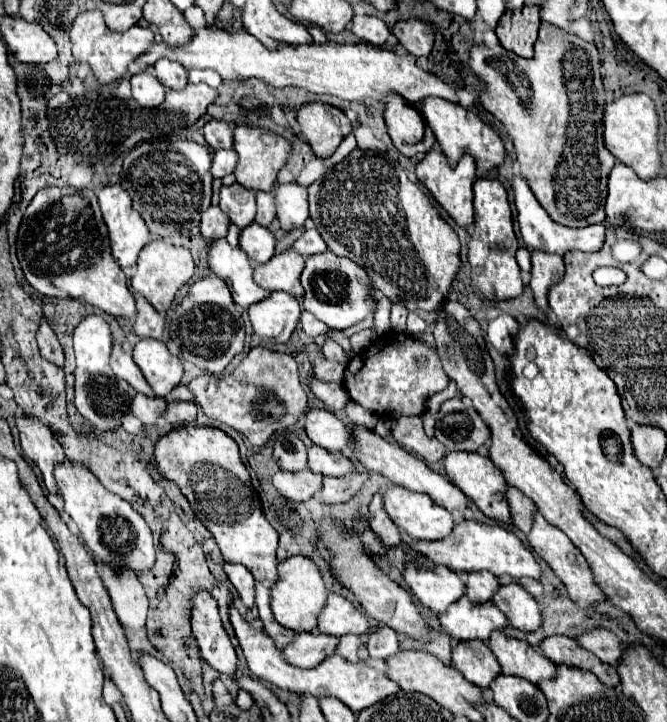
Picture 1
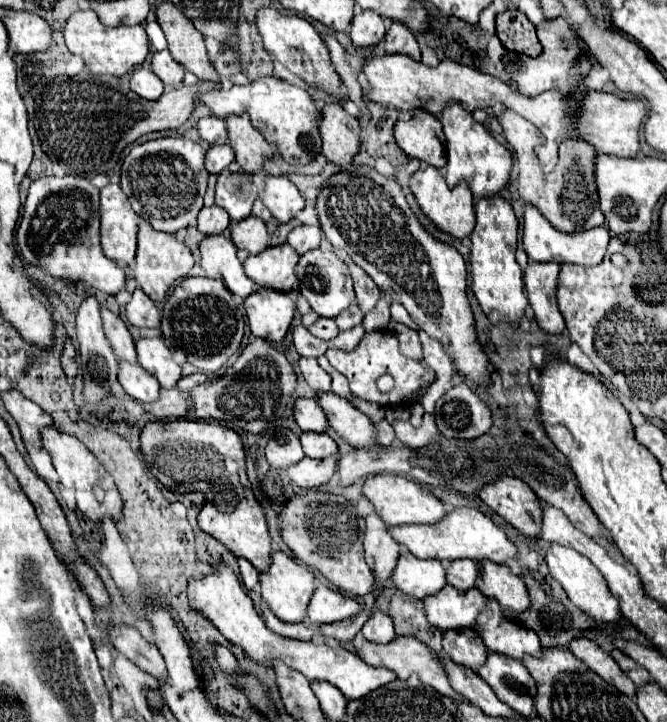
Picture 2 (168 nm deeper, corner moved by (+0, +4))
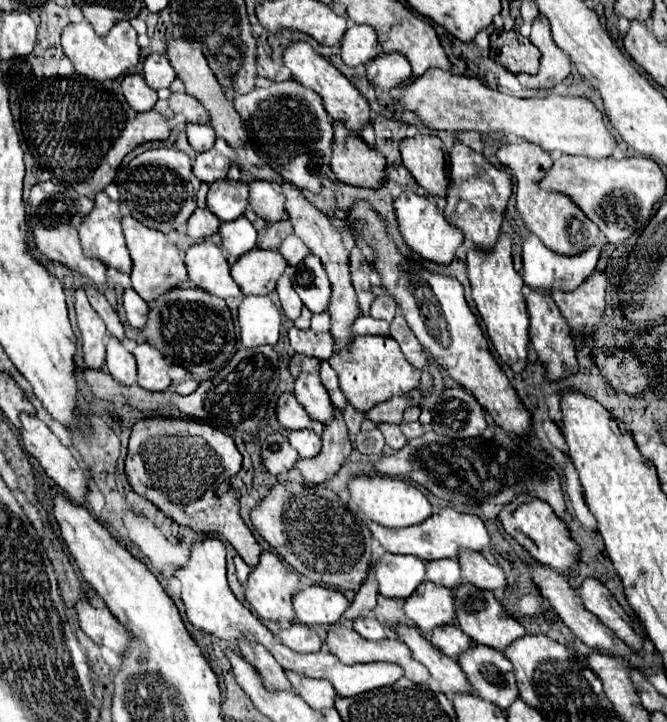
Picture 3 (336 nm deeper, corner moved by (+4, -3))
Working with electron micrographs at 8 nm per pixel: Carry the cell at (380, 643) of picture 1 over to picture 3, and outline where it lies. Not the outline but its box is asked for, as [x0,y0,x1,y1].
[353,614,389,640]

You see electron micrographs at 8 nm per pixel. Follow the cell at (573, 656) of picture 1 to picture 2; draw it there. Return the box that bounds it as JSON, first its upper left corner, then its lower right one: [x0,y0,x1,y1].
[569,637,635,697]

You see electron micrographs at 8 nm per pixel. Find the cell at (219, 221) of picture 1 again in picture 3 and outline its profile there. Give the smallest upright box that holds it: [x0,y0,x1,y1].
[187,208,221,240]

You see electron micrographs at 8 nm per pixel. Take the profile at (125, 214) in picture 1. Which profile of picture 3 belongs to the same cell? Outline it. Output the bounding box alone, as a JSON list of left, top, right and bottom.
[79,192,131,274]

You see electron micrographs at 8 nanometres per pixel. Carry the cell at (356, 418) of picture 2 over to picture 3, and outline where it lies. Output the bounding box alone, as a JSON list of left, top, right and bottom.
[295,374,337,424]

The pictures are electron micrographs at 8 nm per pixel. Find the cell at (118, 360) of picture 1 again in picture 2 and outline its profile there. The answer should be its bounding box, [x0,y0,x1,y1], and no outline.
[101,307,137,363]

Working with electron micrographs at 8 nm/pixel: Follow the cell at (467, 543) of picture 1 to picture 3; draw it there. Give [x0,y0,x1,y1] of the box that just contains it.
[369,508,491,562]

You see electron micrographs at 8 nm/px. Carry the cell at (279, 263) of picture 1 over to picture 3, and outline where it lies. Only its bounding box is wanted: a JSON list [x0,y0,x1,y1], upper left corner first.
[231,248,287,294]

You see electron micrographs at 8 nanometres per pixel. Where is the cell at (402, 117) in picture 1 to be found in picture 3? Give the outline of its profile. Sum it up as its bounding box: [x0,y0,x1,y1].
[399,134,449,196]

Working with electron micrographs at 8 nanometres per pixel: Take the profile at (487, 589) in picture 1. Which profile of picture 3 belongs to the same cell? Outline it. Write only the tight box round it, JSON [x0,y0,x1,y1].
[427,560,463,588]

